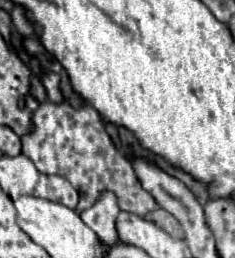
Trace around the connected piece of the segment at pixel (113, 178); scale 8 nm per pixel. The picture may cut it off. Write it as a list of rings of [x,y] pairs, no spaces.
[[[42,102],[40,108],[34,112],[34,130],[22,136],[22,154],[28,156],[38,172],[42,174],[58,174],[64,176],[76,190],[84,192],[80,198],[76,212],[90,208],[100,192],[112,190],[118,196],[118,204],[122,210],[134,212],[146,220],[152,220],[160,228],[164,228],[172,238],[184,238],[178,220],[162,210],[146,190],[142,190],[130,160],[114,146],[112,138],[108,136],[100,114],[90,106],[84,104],[76,110],[70,104],[52,104]]]

